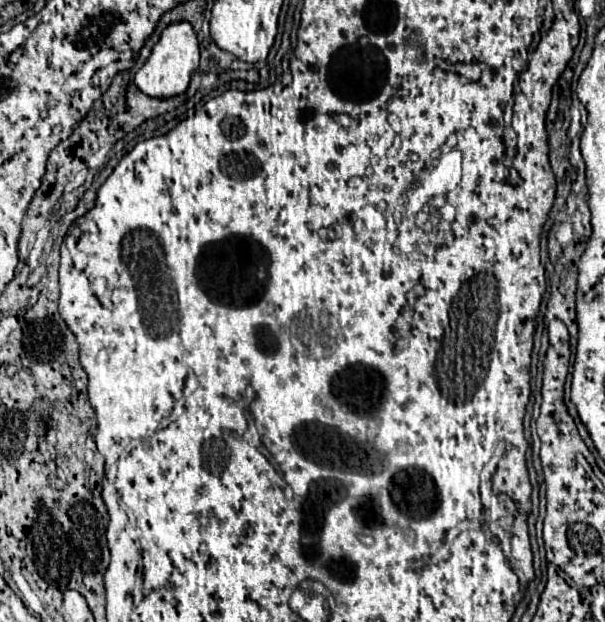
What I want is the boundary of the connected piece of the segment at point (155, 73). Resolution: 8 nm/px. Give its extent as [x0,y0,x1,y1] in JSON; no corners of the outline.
[134,22,200,98]

